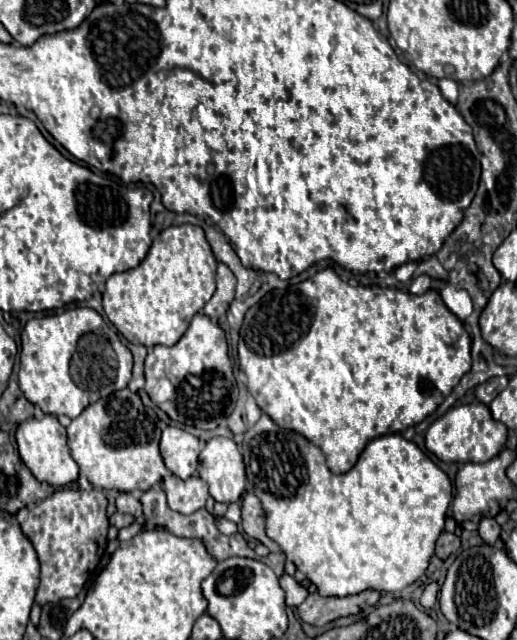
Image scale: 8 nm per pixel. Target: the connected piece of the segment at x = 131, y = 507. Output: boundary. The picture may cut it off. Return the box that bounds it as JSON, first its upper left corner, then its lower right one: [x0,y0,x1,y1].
[116,493,142,517]

